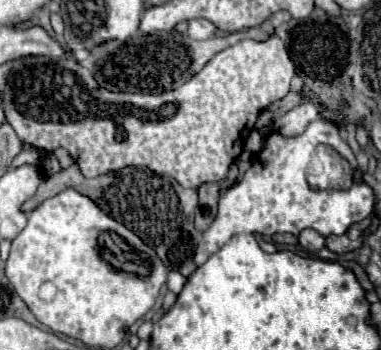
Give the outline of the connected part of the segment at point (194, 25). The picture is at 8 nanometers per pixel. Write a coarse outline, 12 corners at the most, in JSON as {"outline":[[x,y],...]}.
{"outline":[[189,20],[187,34],[193,40],[213,38],[217,28],[213,22]]}

